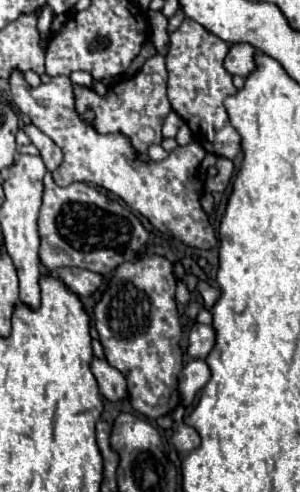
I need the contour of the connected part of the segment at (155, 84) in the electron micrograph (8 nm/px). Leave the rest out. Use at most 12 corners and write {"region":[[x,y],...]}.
{"region":[[151,56],[101,98],[75,86],[101,134],[131,138],[141,158],[171,112],[165,56]]}

